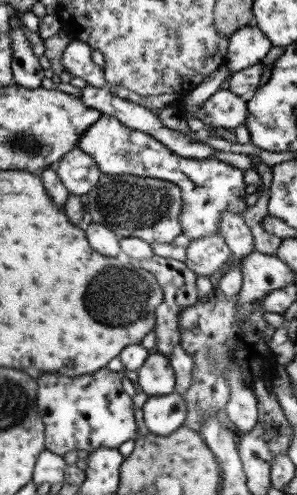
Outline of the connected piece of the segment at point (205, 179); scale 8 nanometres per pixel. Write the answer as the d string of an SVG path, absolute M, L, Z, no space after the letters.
M104 113L80 137L77 147L93 156L102 175L128 174L177 184L181 188L182 197L182 214L179 221L183 228L182 233L186 233L191 242L203 236L220 233L219 222L222 213L234 212L243 216L253 203L253 197L245 193L247 185L244 183L243 170L233 161L182 158L153 136L132 130L122 121Z

